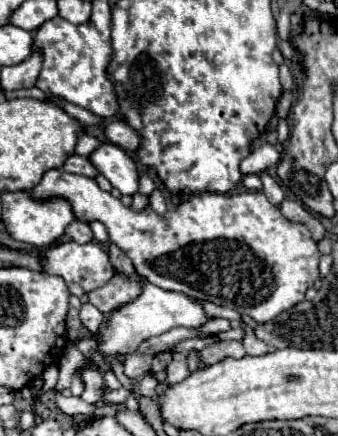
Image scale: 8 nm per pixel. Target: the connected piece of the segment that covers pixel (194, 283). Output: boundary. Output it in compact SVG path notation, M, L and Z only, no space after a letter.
M52 168L28 194L36 200L68 200L76 220L102 222L110 242L116 244L134 262L136 272L152 284L236 308L258 324L302 302L304 292L314 286L320 276L320 252L308 228L286 220L280 208L268 202L264 192L248 190L230 196L216 192L194 194L174 212L158 216L150 208L134 212L110 192L104 192L94 178Z

